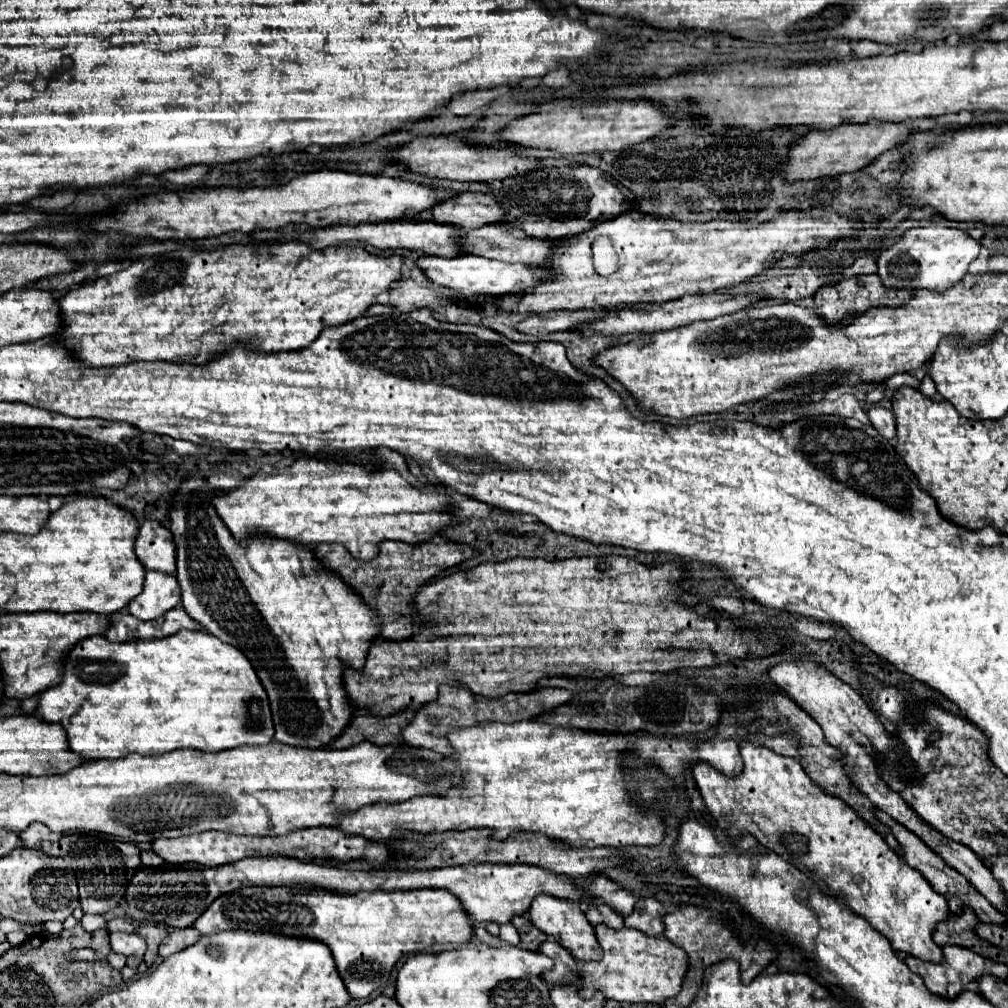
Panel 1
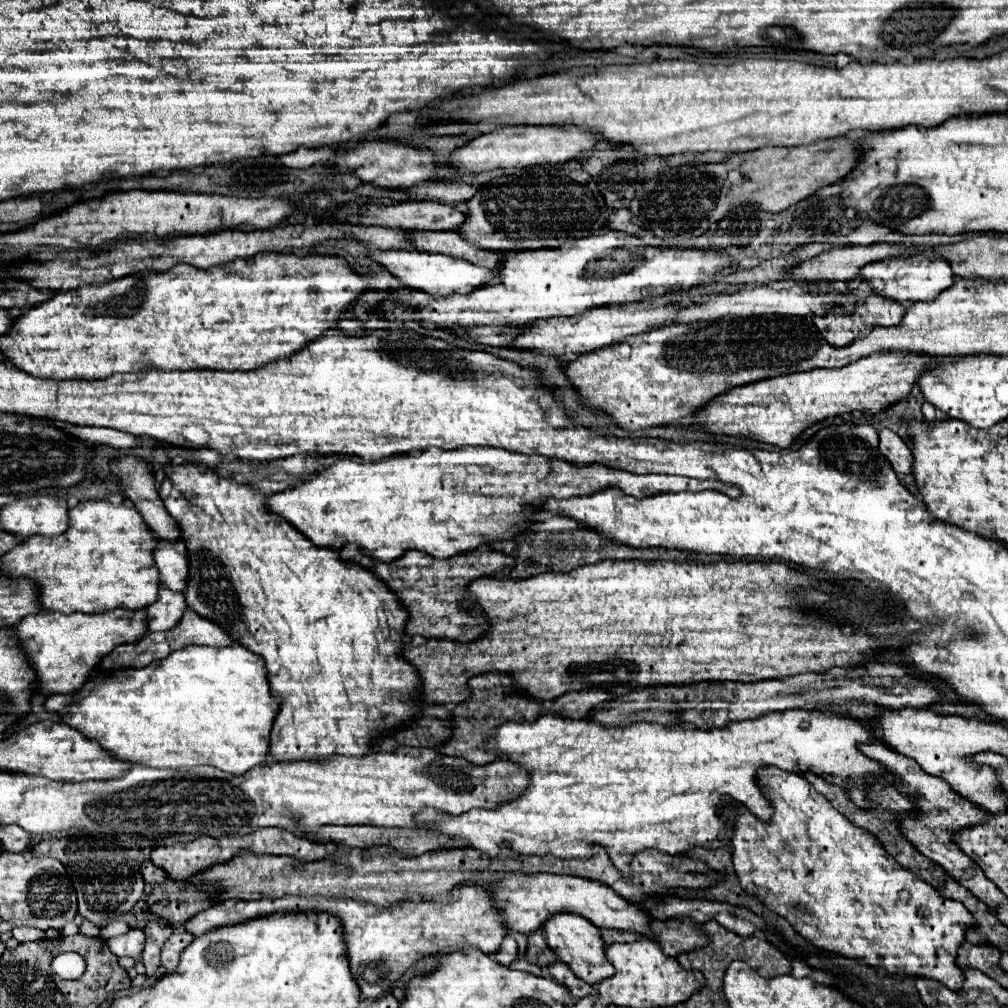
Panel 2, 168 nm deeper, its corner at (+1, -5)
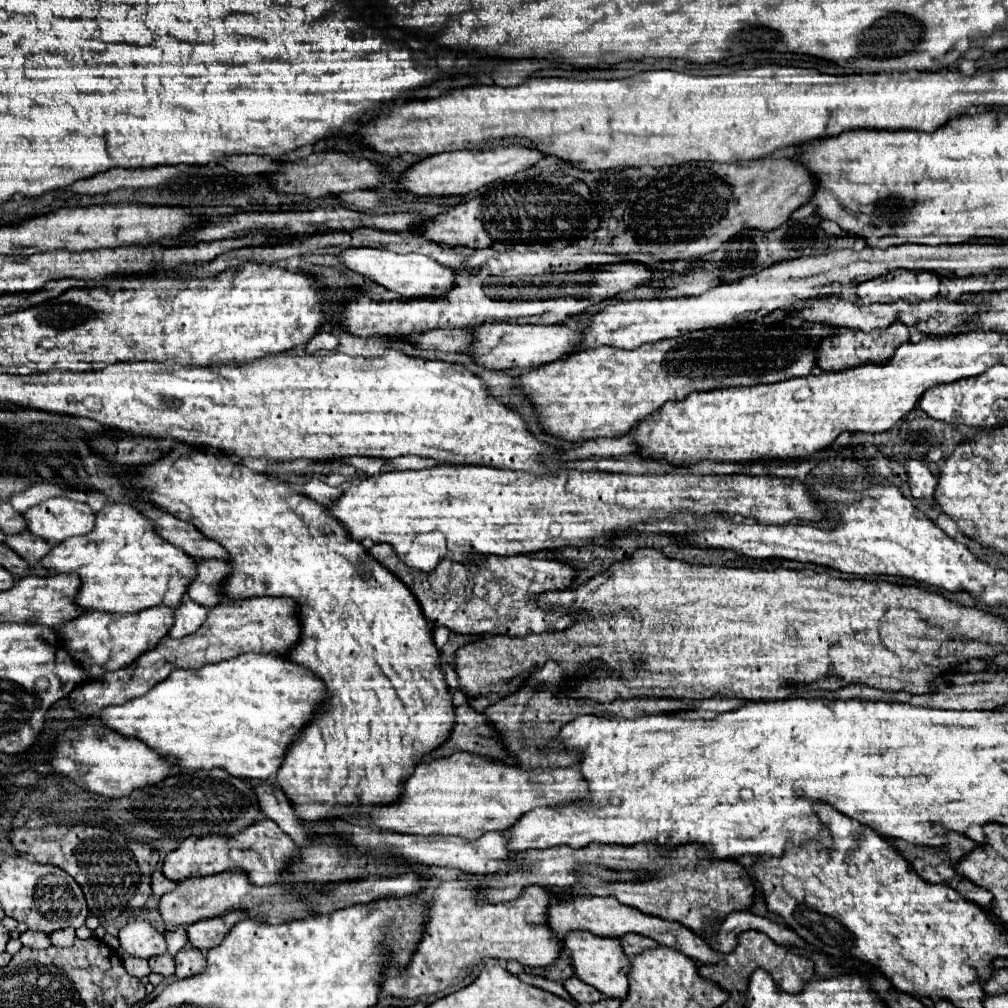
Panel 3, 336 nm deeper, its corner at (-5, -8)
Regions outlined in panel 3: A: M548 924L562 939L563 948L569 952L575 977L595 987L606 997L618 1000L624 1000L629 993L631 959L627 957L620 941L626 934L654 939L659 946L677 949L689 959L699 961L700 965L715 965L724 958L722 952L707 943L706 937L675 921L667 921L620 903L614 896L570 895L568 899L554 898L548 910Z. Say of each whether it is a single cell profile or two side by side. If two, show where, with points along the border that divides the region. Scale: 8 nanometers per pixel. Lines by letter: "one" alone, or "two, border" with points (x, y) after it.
A: two, border (619, 938), (617, 936), (611, 937), (594, 934), (588, 930), (571, 930), (562, 939)

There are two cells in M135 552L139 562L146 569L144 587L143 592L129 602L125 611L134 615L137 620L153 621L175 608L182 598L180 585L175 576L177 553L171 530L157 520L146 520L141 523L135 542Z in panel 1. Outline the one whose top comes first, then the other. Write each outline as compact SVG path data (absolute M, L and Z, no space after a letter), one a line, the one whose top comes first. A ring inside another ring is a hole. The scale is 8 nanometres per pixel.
M157 520L141 523L135 542L139 562L149 571L176 574L176 544L169 528Z
M146 570L143 592L129 602L125 611L137 620L153 621L175 608L181 598L175 575Z

